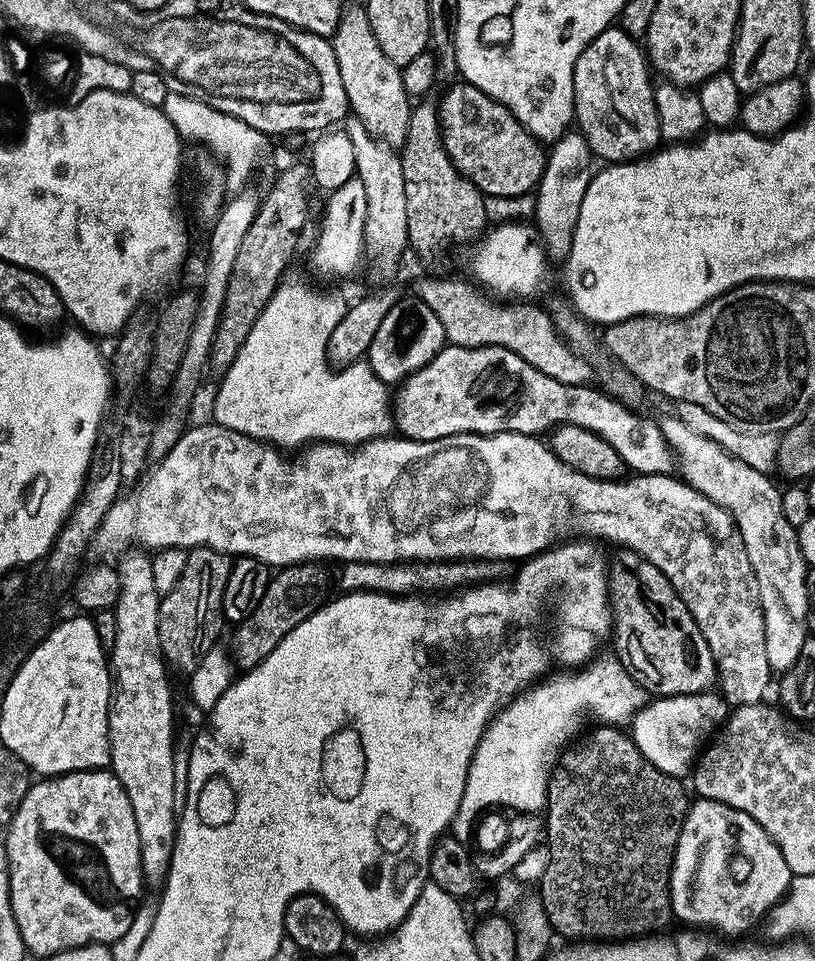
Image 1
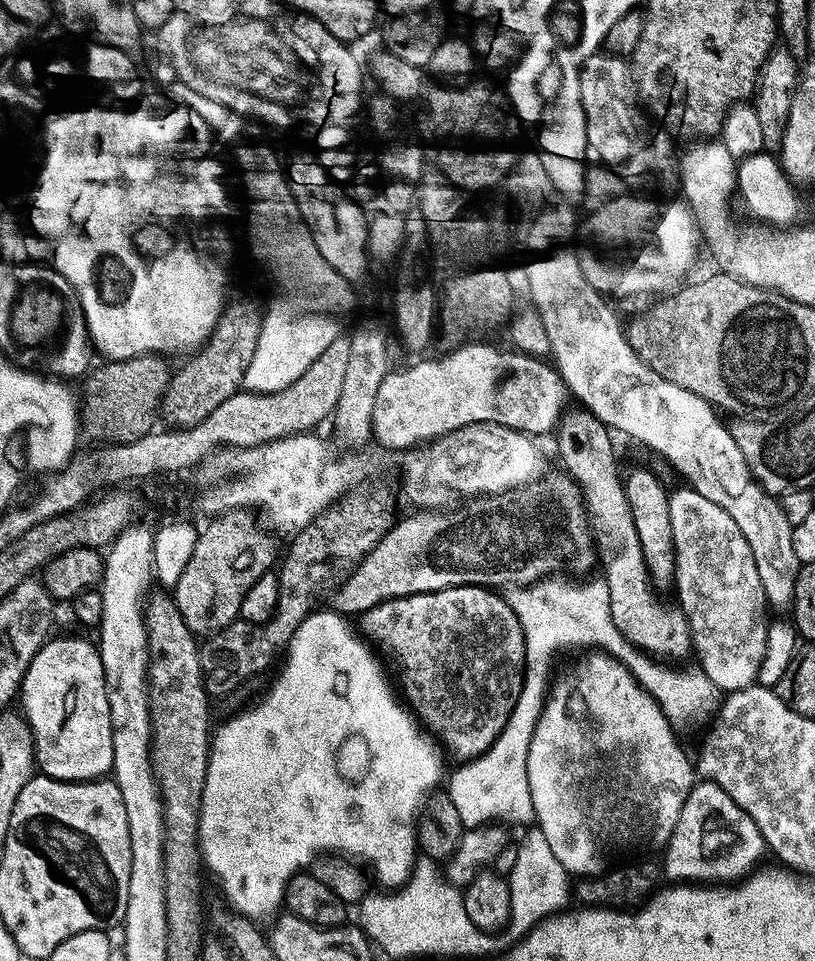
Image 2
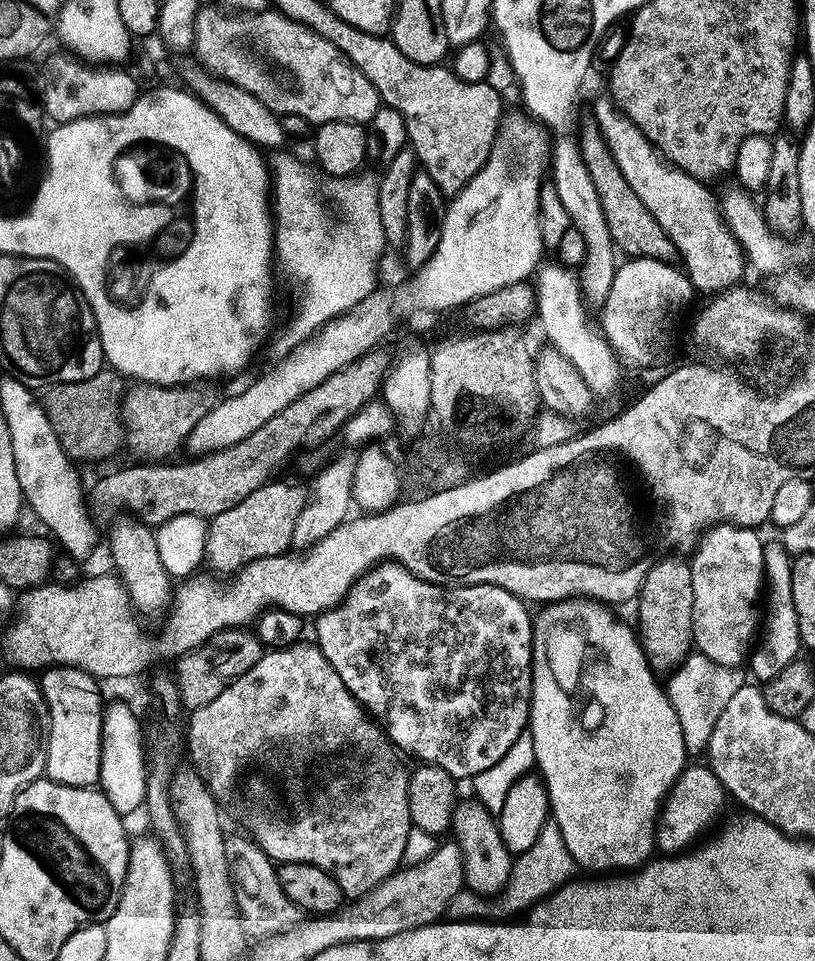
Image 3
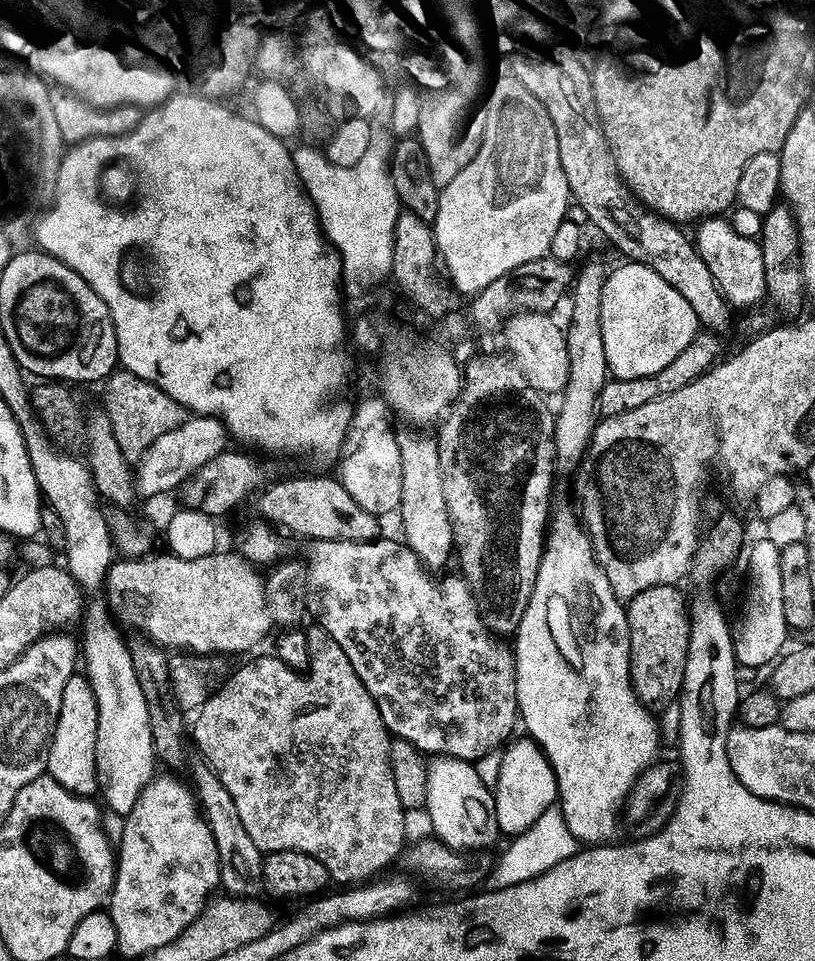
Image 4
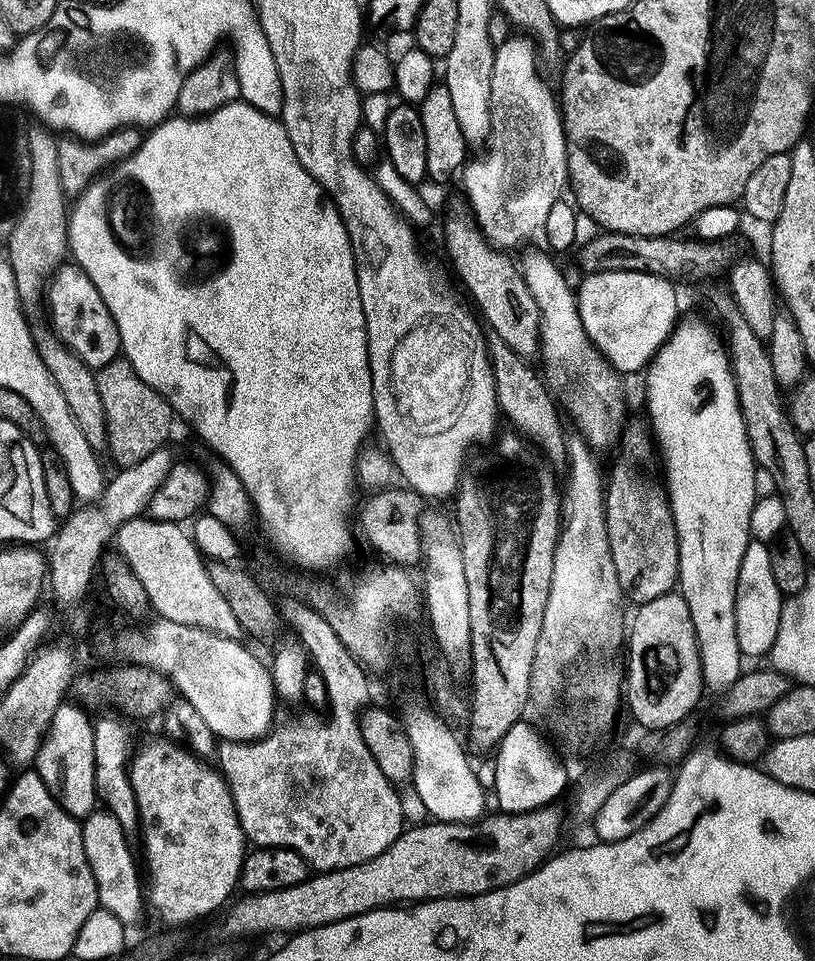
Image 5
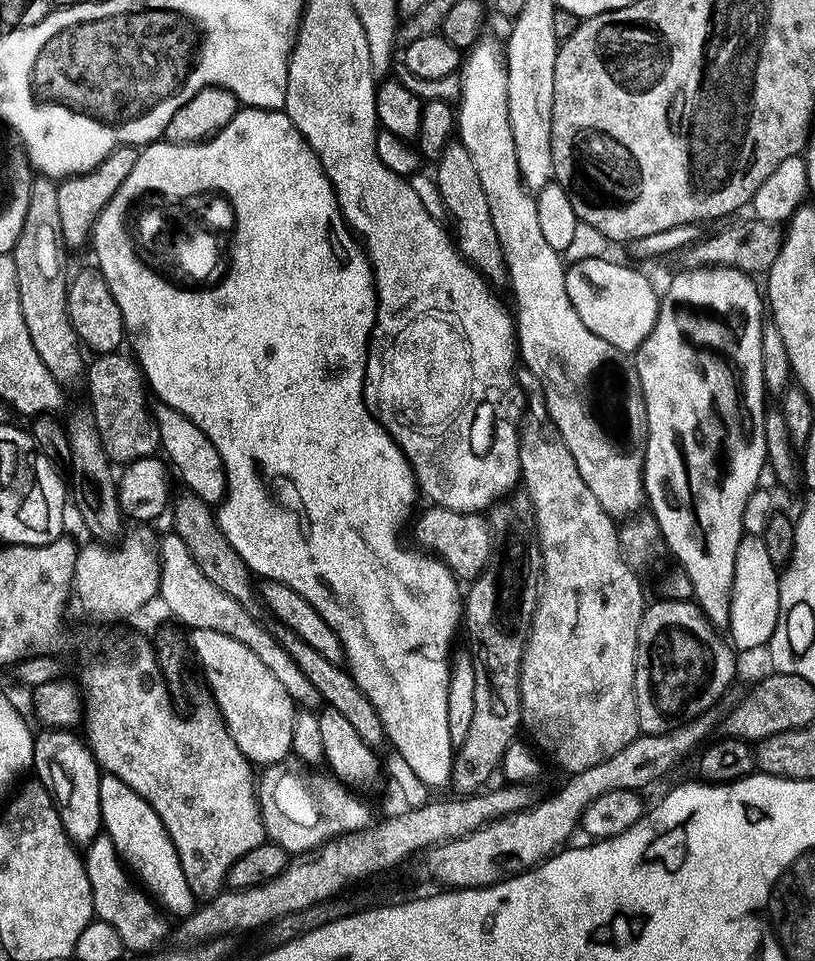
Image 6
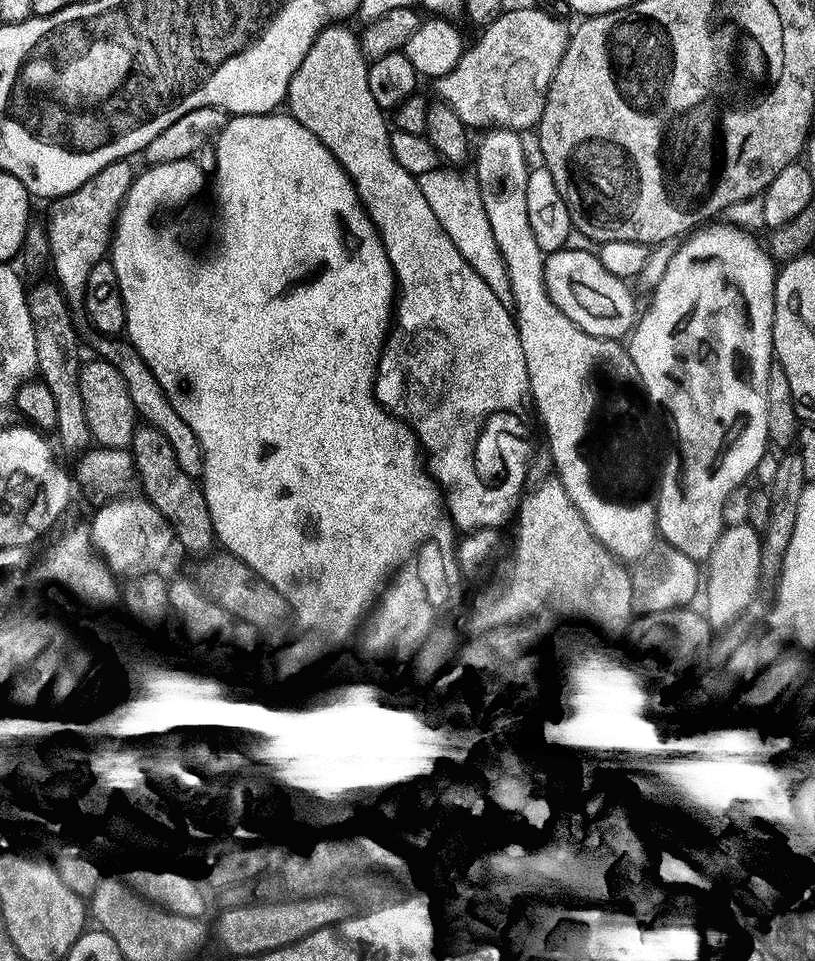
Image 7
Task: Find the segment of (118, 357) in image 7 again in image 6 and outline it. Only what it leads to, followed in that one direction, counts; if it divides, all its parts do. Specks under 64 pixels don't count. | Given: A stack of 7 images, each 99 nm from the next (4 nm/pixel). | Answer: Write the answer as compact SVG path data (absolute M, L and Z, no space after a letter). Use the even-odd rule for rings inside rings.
M157 403L154 415L160 435L159 451L166 457L174 472L176 467L176 472L184 483L183 487L198 498L202 498L202 502L206 502L209 506L219 505L228 494L228 473L224 471L224 463L214 442L210 442L210 438L206 438L206 434L202 434L202 430L198 430L198 426L190 422L190 418L186 418L170 406Z

